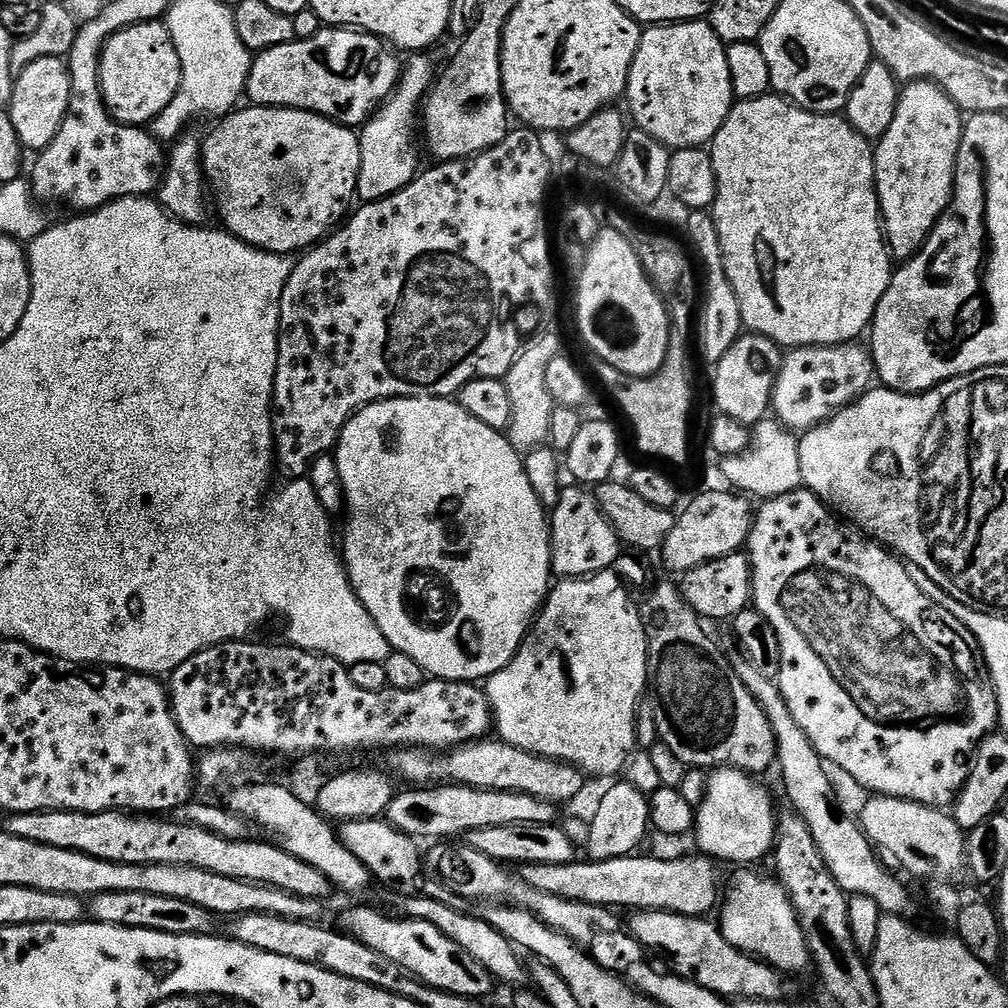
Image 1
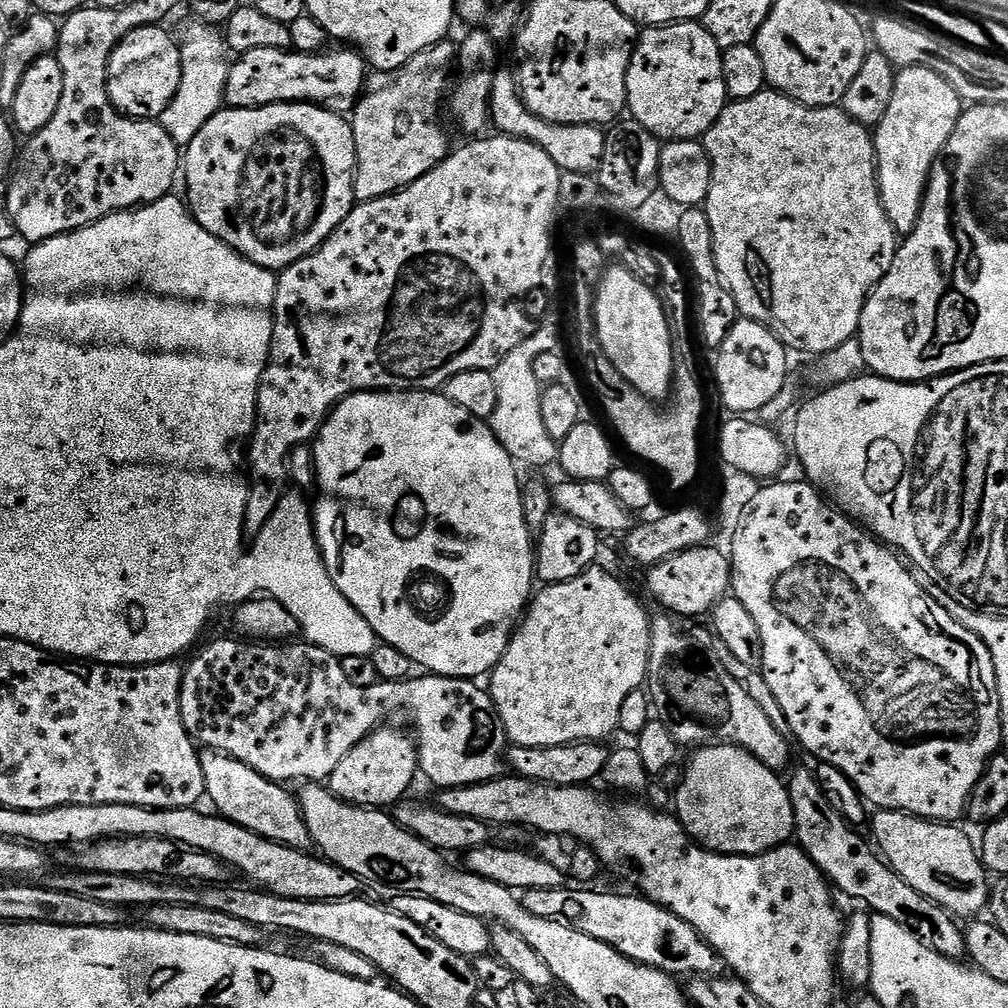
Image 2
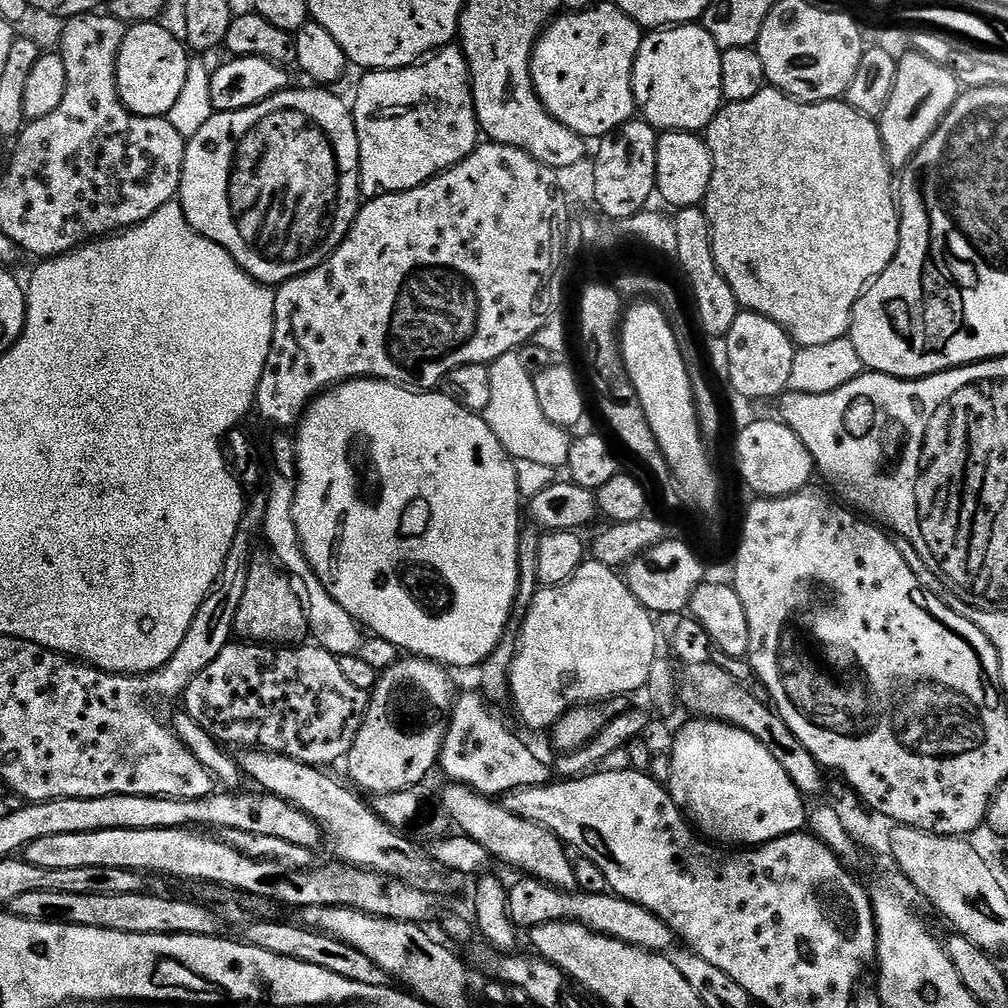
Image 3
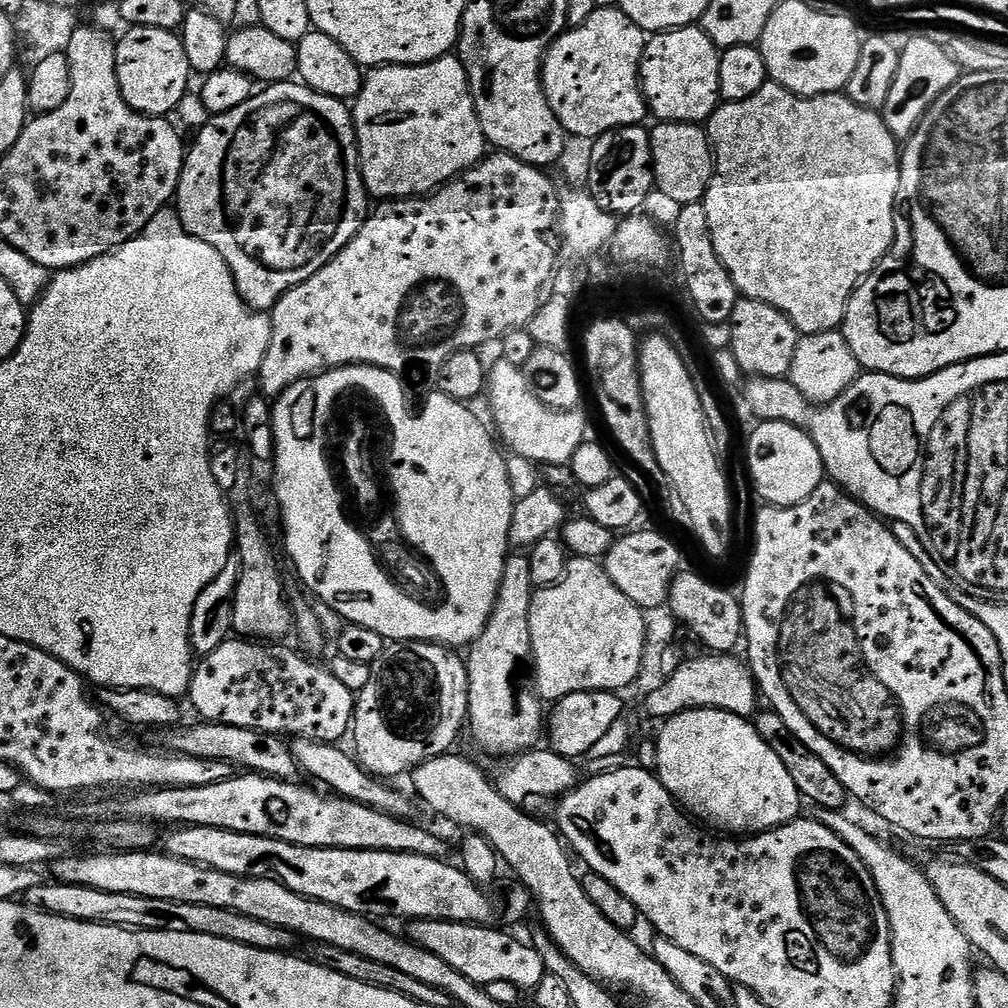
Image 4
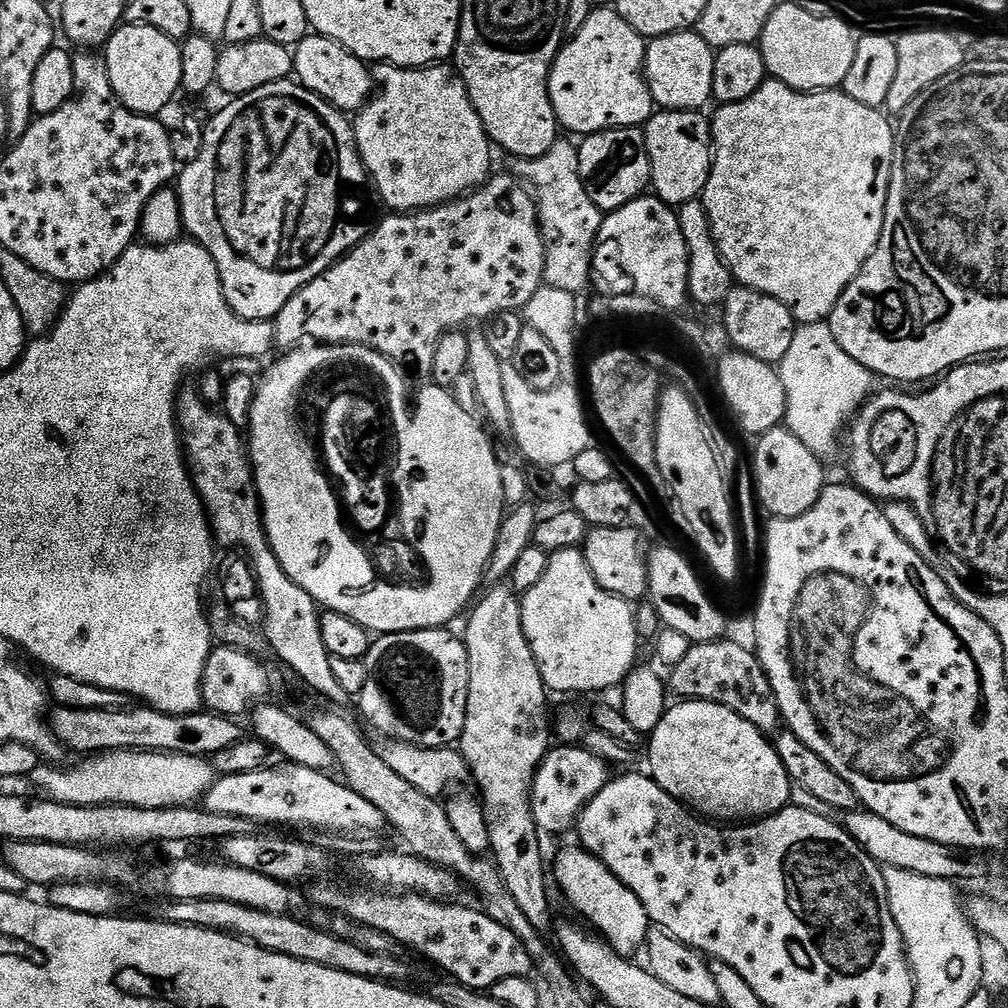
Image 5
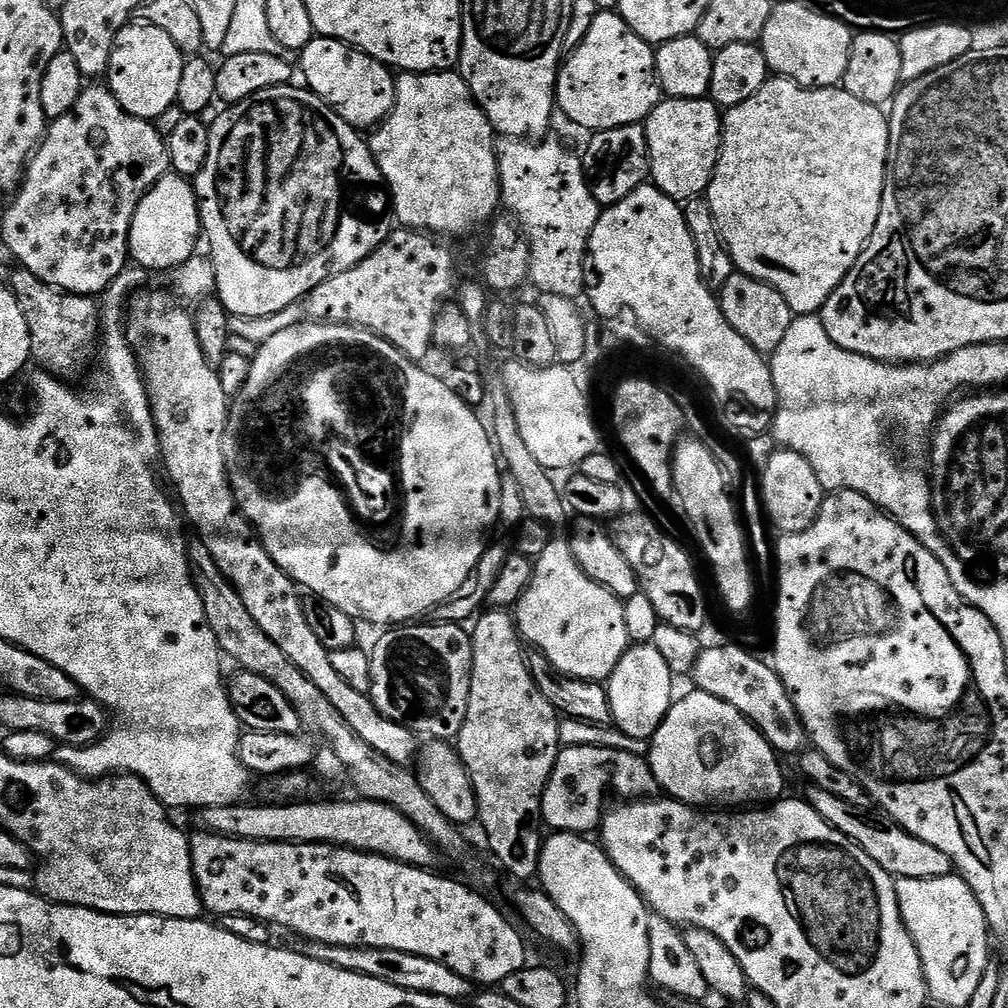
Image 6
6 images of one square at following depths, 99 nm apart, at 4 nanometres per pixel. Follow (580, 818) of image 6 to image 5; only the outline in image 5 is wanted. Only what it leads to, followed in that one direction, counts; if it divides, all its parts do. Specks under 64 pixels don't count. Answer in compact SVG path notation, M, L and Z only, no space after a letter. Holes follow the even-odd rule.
M556 746L546 754L532 783L532 813L537 829L541 833L564 832L573 827L580 819L580 811L595 798L608 784L610 773L608 764L600 756L587 752L584 746Z

